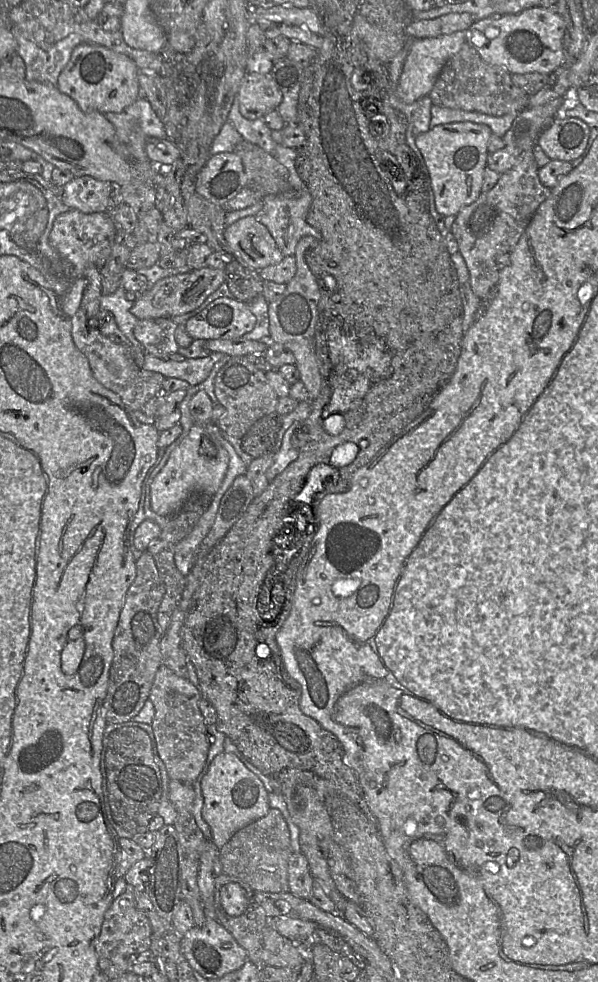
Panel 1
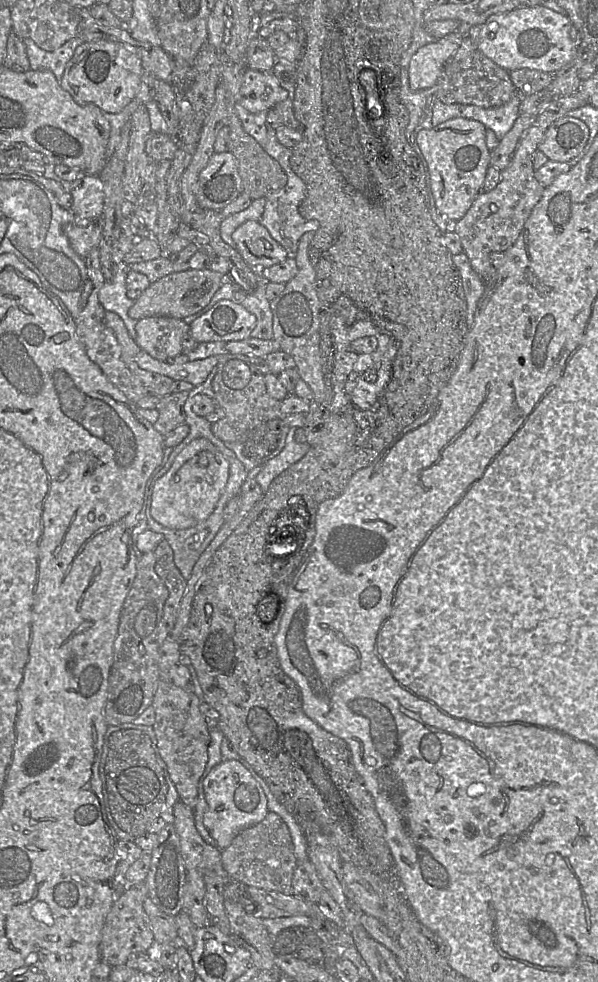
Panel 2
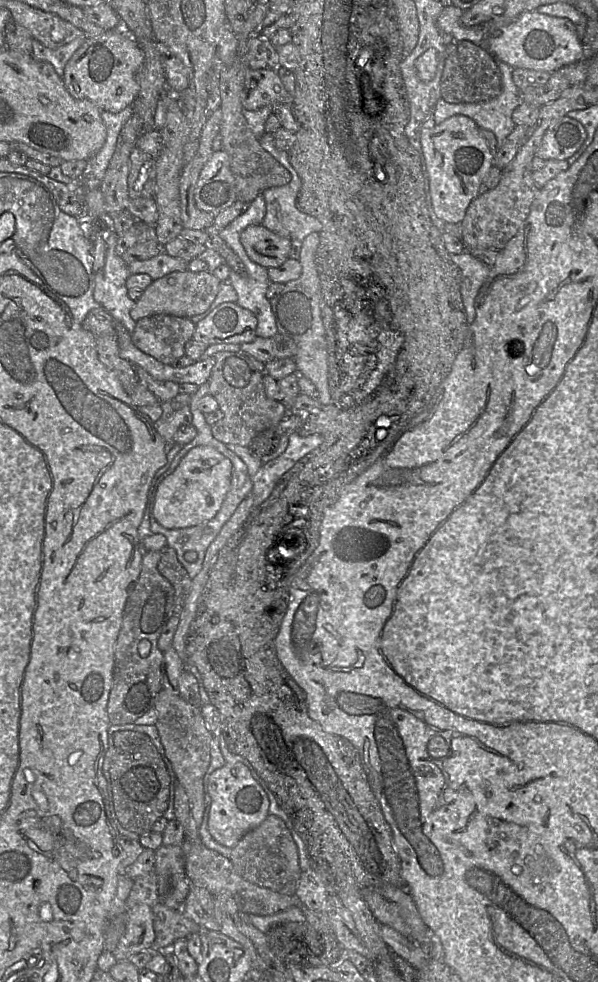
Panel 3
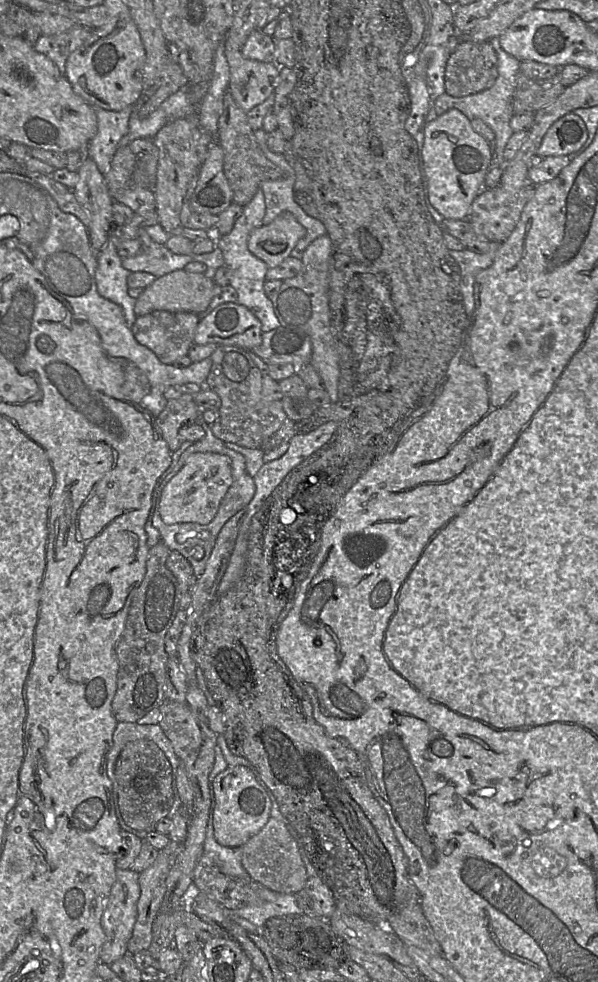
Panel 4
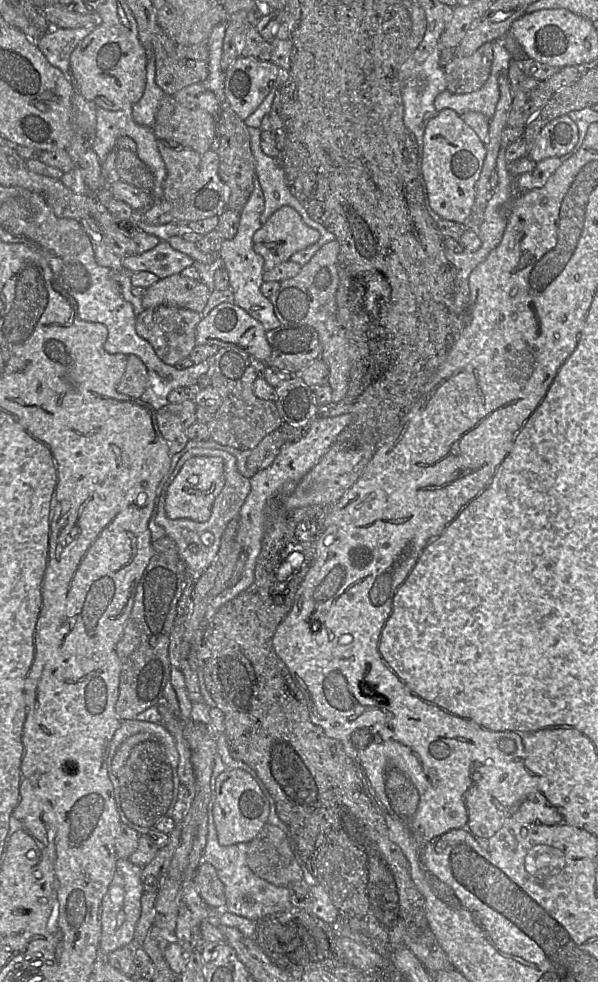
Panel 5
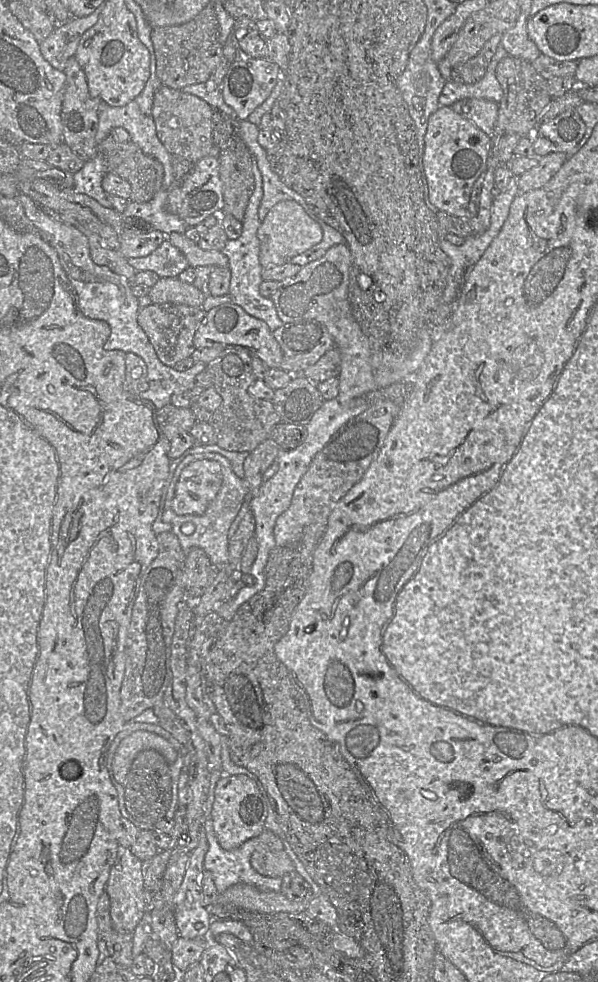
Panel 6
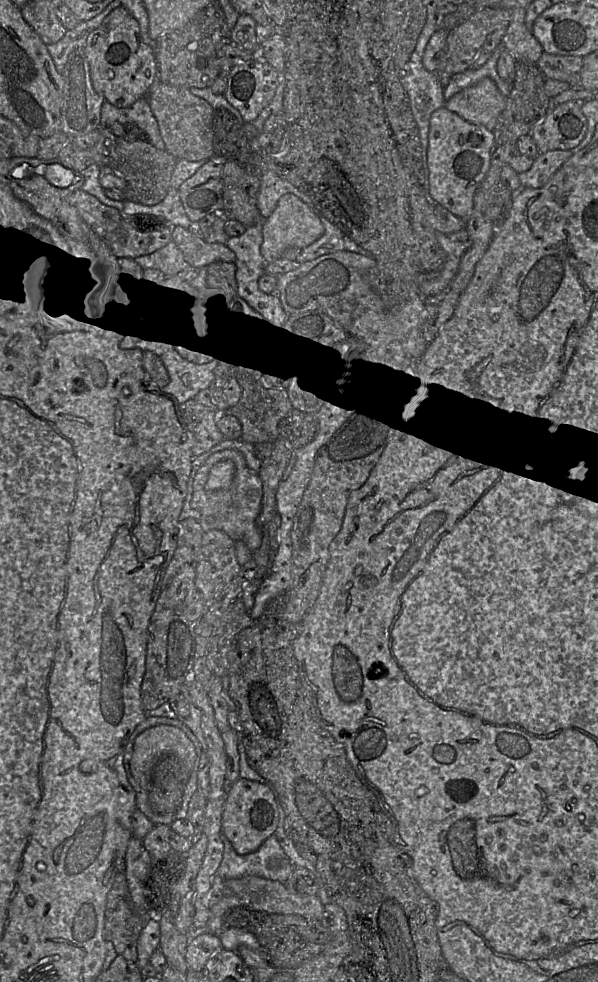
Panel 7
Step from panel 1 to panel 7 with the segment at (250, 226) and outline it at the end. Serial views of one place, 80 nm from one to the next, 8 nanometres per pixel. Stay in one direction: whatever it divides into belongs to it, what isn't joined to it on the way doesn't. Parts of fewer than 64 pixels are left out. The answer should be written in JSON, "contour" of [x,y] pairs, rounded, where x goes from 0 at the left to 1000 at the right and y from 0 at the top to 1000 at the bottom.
{"contour":[[[475,199],[455,219],[440,225],[436,268],[445,274],[478,257],[503,257],[537,243],[542,232],[527,217],[498,201]]]}

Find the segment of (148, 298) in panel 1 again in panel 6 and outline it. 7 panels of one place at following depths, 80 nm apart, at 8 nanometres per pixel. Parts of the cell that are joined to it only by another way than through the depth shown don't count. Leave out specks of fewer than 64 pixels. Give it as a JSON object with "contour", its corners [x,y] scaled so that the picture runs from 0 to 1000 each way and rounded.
{"contour":[[[268,283],[247,297],[254,310],[306,310],[338,313],[344,300],[323,289],[293,283]]]}

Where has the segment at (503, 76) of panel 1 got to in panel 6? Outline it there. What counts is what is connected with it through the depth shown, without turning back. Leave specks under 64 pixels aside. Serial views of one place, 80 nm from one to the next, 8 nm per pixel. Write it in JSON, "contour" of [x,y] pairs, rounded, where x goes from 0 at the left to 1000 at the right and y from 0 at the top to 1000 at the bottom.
{"contour":[[[828,35],[818,39],[804,51],[784,61],[756,68],[753,81],[791,86],[799,84],[811,75],[816,65],[838,44],[838,35]]]}

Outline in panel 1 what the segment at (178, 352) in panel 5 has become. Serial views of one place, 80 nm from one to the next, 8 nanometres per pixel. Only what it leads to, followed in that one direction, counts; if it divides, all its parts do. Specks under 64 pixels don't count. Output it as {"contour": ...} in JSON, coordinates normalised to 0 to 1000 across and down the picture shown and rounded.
{"contour":[[[283,324],[231,326],[224,341],[244,359],[281,367],[284,362],[299,356],[293,345],[296,332]]]}

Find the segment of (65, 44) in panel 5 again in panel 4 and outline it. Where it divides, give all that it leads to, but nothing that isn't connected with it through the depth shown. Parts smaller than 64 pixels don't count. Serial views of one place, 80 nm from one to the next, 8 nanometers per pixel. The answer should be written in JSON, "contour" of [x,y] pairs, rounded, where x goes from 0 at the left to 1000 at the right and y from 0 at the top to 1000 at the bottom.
{"contour":[[[124,27],[110,33],[84,37],[69,36],[57,45],[57,50],[89,62],[100,74],[109,76],[114,58],[151,36],[152,31],[142,27]]]}

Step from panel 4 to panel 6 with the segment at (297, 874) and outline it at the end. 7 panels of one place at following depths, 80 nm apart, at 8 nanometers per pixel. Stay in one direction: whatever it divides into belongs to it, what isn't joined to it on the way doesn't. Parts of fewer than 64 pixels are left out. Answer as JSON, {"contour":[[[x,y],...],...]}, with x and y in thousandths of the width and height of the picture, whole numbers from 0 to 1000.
{"contour":[[[443,844],[431,852],[418,855],[428,855],[430,857],[430,862],[420,871],[418,878],[425,886],[435,891],[453,894],[472,894],[495,887],[493,881],[467,851]]]}

